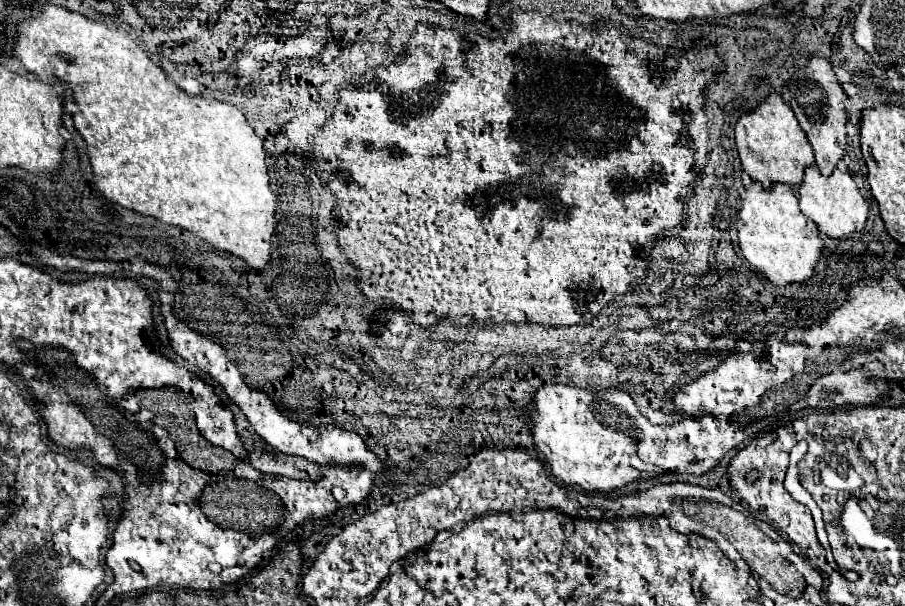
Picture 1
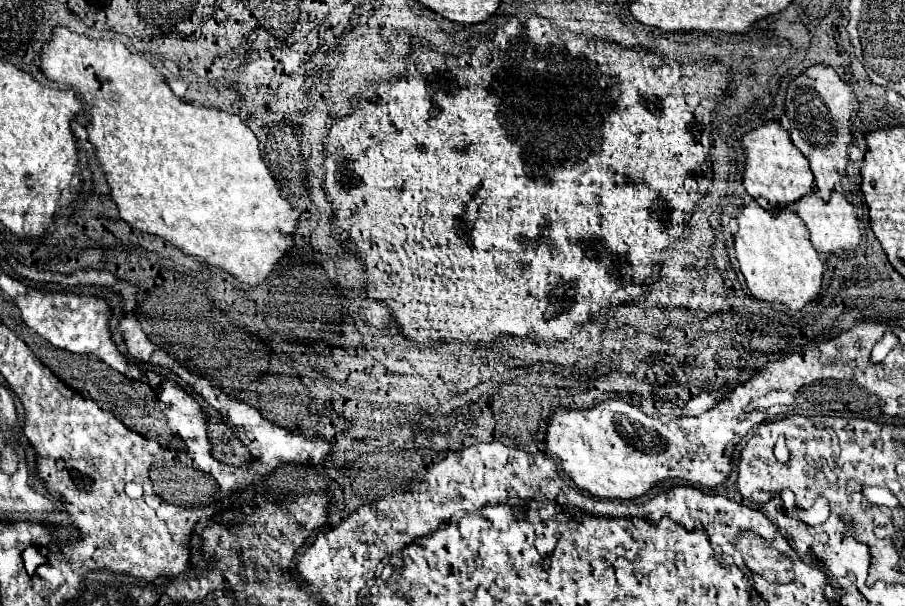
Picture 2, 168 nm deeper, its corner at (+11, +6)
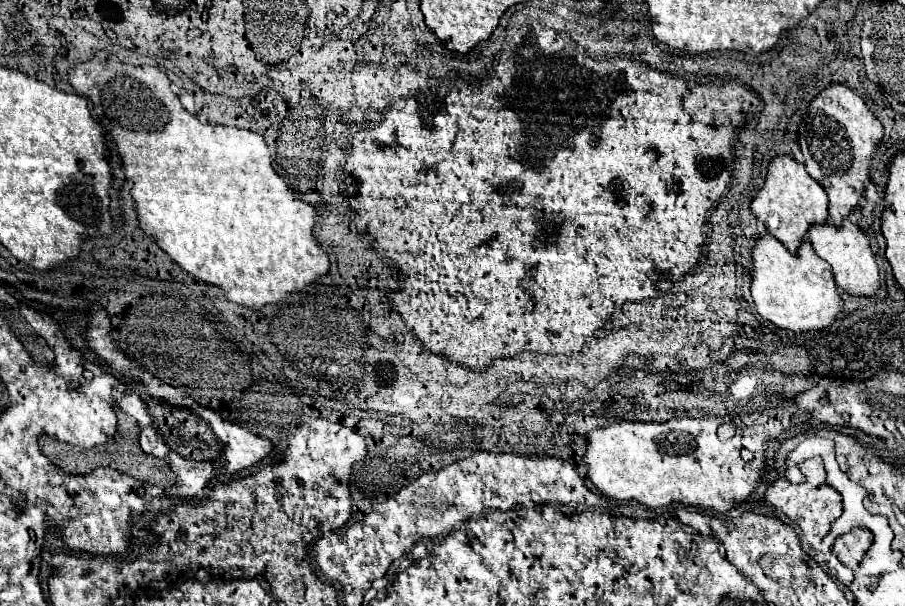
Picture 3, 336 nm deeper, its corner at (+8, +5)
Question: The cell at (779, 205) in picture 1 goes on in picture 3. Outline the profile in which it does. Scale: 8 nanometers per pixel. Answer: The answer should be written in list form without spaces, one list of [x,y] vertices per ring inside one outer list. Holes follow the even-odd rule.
[[[763,235],[757,239],[753,249],[753,265],[755,271],[751,279],[751,295],[755,307],[763,319],[777,325],[779,329],[793,333],[823,331],[829,329],[841,313],[843,301],[837,293],[833,273],[829,265],[825,265],[825,261],[813,253],[809,241],[801,245],[799,255],[793,257],[775,237]]]

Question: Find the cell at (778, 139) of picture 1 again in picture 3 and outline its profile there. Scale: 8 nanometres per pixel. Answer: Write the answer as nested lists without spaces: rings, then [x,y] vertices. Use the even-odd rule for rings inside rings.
[[[779,155],[769,165],[769,175],[765,181],[765,187],[759,191],[759,195],[751,203],[753,215],[765,225],[767,233],[773,235],[777,241],[781,241],[793,255],[797,255],[797,249],[803,241],[809,239],[807,231],[813,225],[825,225],[829,223],[827,213],[827,193],[809,177],[805,167],[797,163],[793,157]]]

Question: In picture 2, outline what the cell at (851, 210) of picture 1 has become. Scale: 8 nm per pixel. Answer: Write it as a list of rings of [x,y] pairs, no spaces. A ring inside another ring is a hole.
[[[838,186],[836,190],[832,190],[830,200],[824,202],[814,190],[806,196],[802,196],[800,200],[796,200],[790,206],[808,226],[810,230],[810,242],[812,246],[822,252],[822,254],[832,254],[832,252],[852,252],[858,242],[860,242],[860,222],[856,216],[854,206],[846,200],[846,196],[842,194],[842,188]]]

